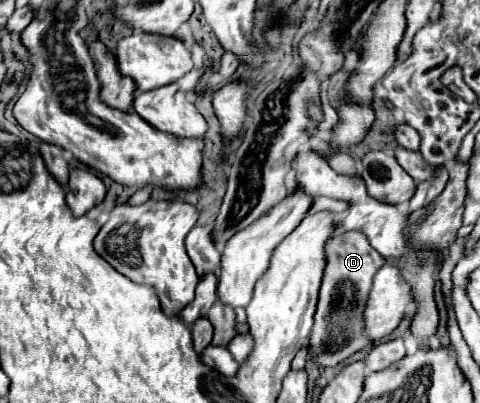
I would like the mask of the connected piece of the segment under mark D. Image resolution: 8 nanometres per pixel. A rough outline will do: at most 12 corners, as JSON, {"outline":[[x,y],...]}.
{"outline":[[357,231],[333,235],[313,359],[367,347],[363,307],[383,259]]}

